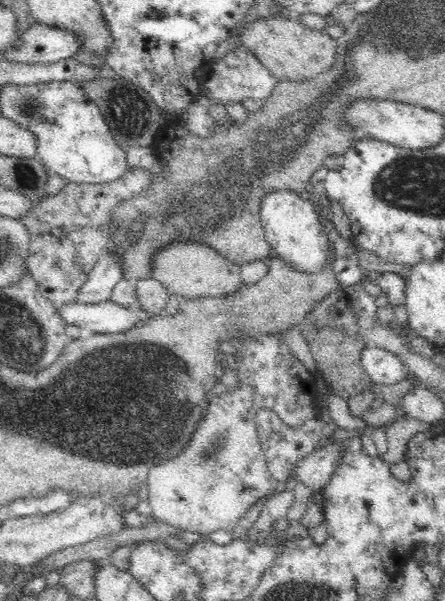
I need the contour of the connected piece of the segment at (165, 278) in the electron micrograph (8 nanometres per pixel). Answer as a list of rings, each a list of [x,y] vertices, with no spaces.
[[[185,239],[156,250],[152,256],[151,277],[161,282],[171,296],[179,295],[188,300],[201,297],[223,297],[245,286],[240,276],[240,265],[221,256],[207,244]]]

